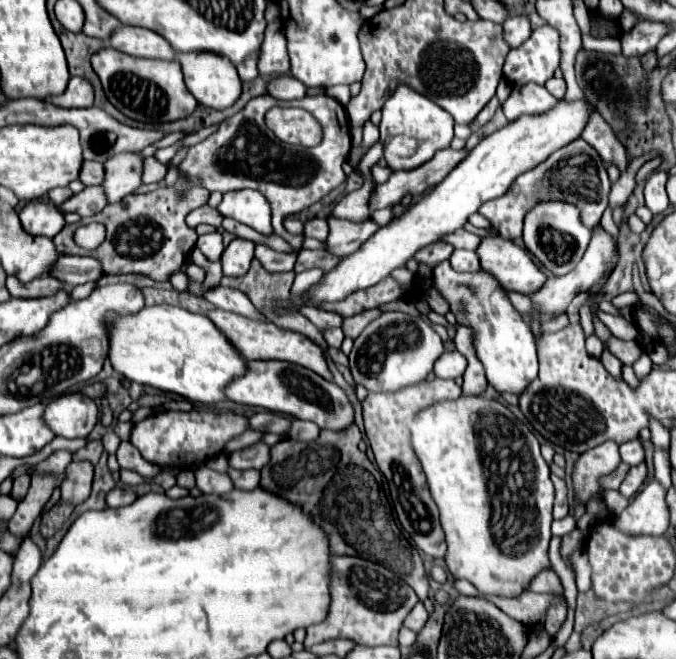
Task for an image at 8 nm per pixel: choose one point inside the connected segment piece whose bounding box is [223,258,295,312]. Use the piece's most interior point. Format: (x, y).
(262, 287)

